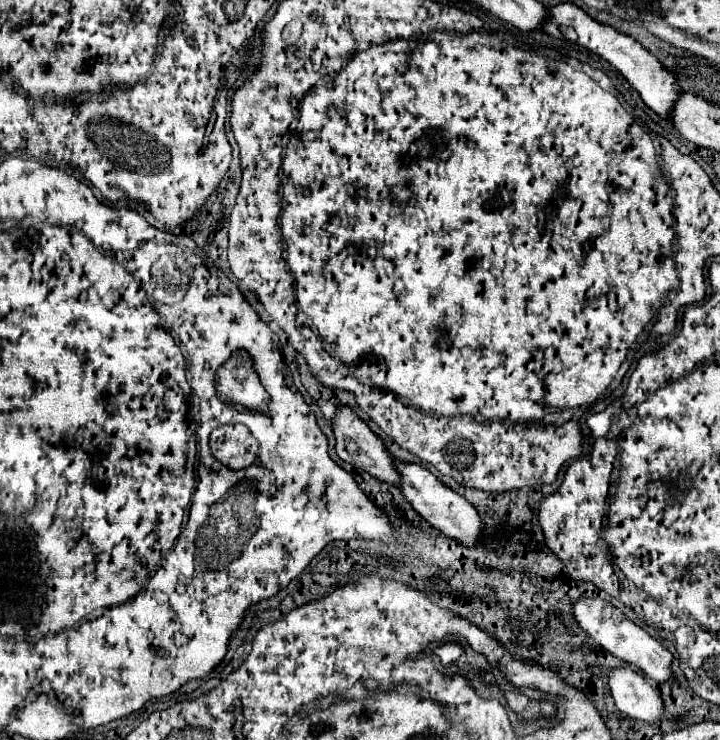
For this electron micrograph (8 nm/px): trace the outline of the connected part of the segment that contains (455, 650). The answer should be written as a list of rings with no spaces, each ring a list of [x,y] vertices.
[[[445,643],[445,645],[437,647],[435,653],[439,655],[439,659],[441,659],[443,665],[449,665],[451,661],[455,661],[461,655],[461,647],[455,645],[455,643]]]

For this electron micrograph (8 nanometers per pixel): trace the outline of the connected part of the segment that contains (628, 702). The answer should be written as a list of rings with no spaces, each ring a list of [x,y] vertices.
[[[601,667],[595,669],[595,673],[609,677],[609,687],[615,705],[621,713],[643,723],[659,723],[663,719],[665,713],[663,699],[641,673],[635,673],[633,669],[627,667],[619,669]]]

